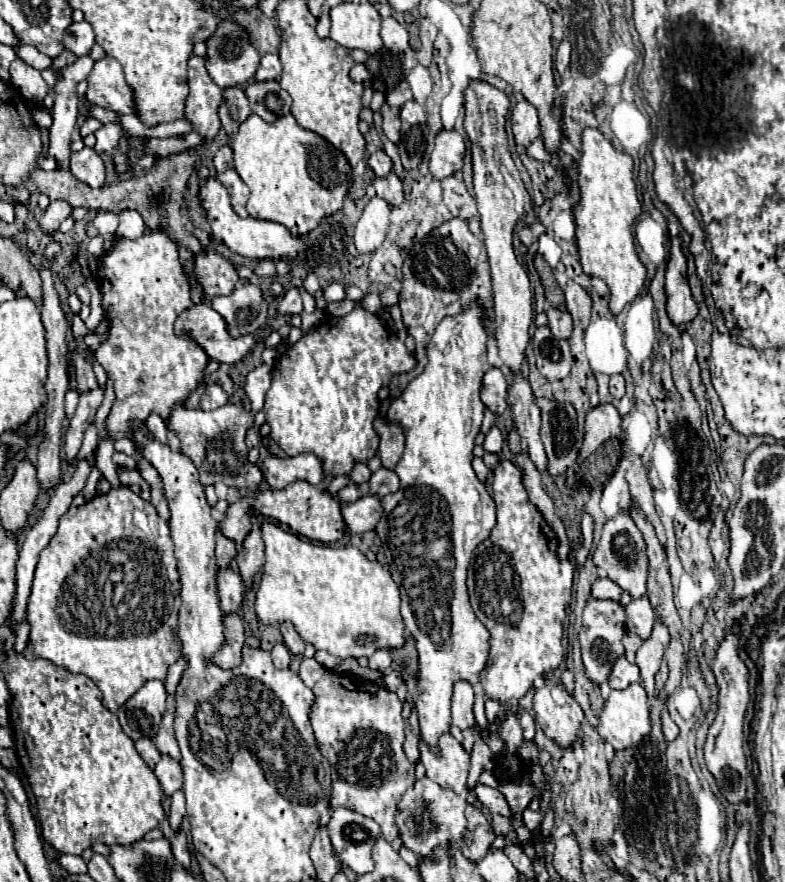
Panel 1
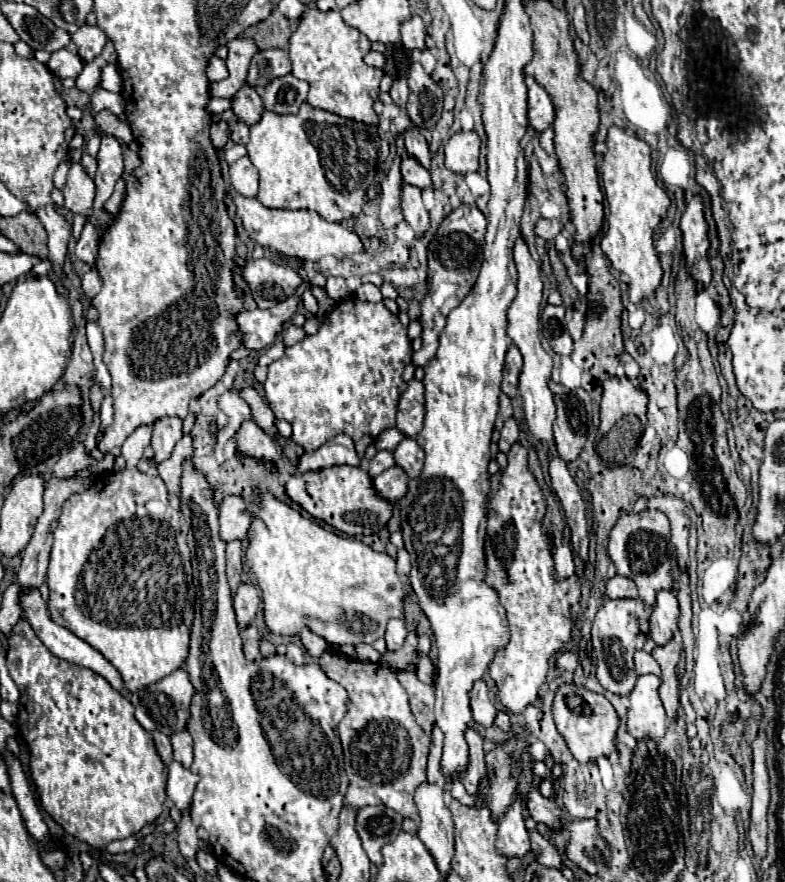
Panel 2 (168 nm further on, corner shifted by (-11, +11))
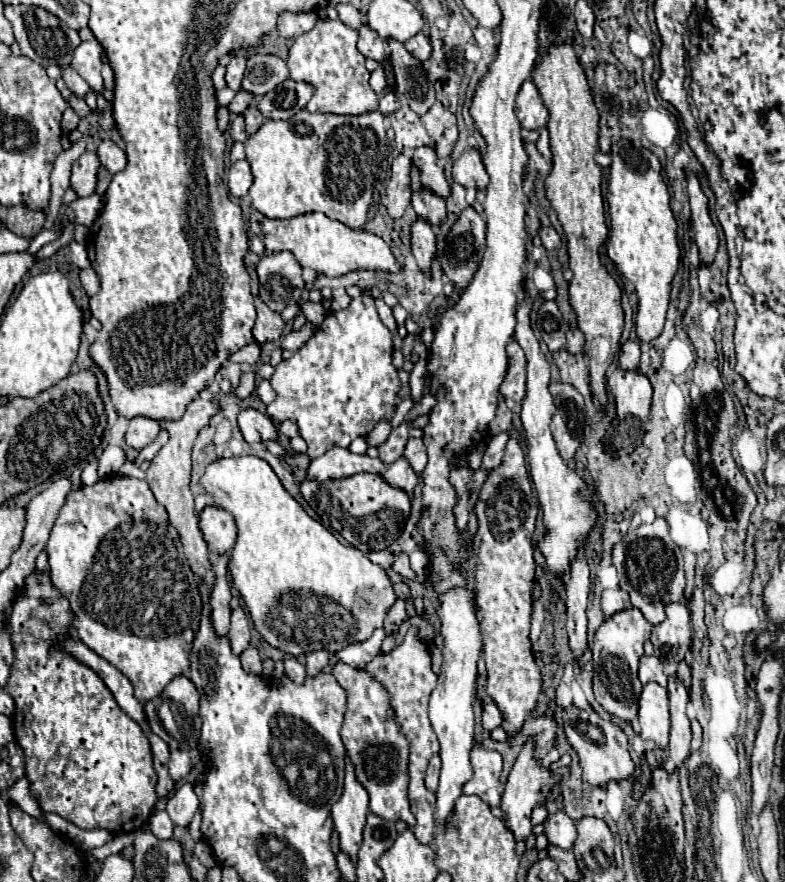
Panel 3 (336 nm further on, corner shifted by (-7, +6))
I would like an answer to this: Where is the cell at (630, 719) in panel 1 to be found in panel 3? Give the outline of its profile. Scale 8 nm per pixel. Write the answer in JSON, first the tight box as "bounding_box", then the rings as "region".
{"bounding_box":[639,683,669,749],"region":[[[659,683],[643,685],[639,697],[639,737],[643,739],[647,749],[661,747],[665,749],[669,743],[669,705],[667,705],[667,689]]]}

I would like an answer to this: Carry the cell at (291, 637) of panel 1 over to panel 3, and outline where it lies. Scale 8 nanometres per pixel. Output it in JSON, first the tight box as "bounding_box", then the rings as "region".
{"bounding_box":[305,649,329,675],"region":[[[321,649],[321,651],[311,651],[311,653],[305,655],[307,675],[315,675],[315,673],[323,671],[327,663],[329,663],[329,651],[325,651],[325,649]]]}

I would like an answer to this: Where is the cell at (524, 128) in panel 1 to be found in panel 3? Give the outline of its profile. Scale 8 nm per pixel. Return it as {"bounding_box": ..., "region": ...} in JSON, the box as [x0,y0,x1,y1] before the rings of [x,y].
{"bounding_box":[515,79,549,131],"region":[[[527,79],[523,83],[523,87],[521,87],[519,95],[517,95],[515,111],[517,111],[517,119],[519,119],[523,129],[535,131],[535,129],[541,129],[541,127],[547,125],[549,111],[543,105],[543,99],[541,99],[541,95],[539,95],[539,91],[533,85],[531,79]]]}

